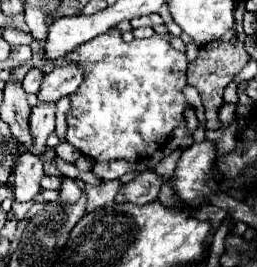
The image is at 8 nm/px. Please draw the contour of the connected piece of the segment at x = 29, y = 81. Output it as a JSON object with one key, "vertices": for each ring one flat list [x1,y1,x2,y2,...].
{"vertices":[[32,69,26,77,24,77,24,81,22,81,22,87,24,87,24,91,26,93,38,93,38,89,40,89,40,83,42,83,42,77,44,77,44,73,40,71,40,69]]}

